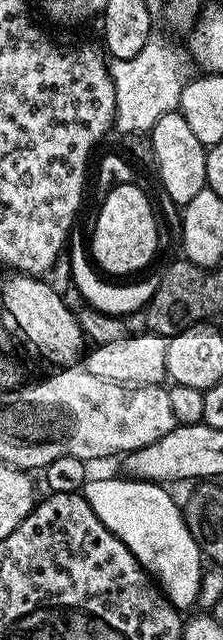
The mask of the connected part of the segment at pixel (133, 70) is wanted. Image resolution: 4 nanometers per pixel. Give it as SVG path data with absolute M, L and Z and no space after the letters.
M152 36L133 60L114 60L109 69L115 89L114 129L123 134L146 135L163 114L179 110L179 97L197 67L186 49L174 50L165 39Z

